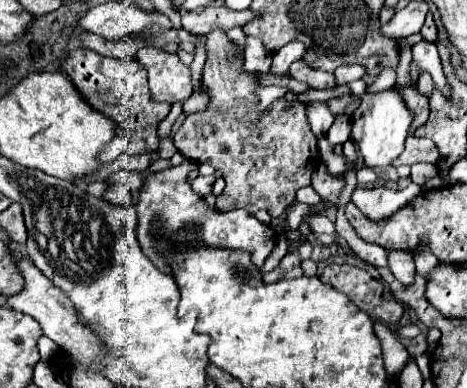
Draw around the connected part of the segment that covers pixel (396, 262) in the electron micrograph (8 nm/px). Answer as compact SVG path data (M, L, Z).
M386 250L388 252L388 268L402 284L414 282L414 262L412 254L406 254L406 250Z

